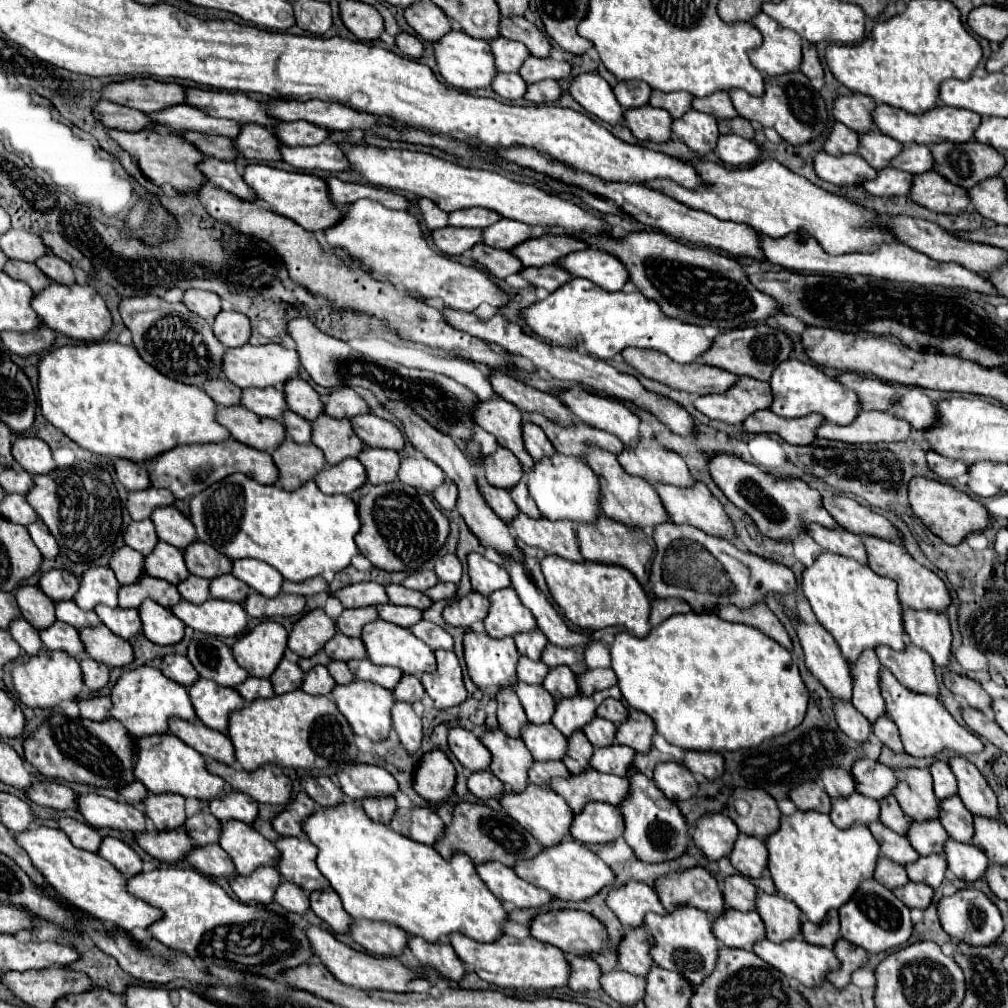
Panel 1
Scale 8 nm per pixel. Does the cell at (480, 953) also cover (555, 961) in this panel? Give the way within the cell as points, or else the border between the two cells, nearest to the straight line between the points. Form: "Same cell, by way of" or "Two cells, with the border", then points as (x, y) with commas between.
Same cell, by way of (549, 955)

